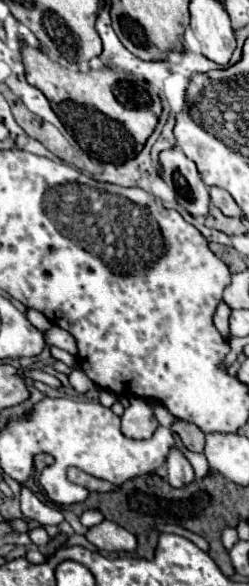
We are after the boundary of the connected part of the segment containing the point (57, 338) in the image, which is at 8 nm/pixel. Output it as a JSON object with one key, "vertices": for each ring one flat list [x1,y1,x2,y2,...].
{"vertices":[[52,327,52,329,48,329,46,333,44,333,44,337,46,337,46,343,52,347,60,347,60,349,64,349,64,351,68,351,70,355,76,355,76,341,74,341,74,337,68,333,68,331,64,331,64,329,60,329,60,327]]}

